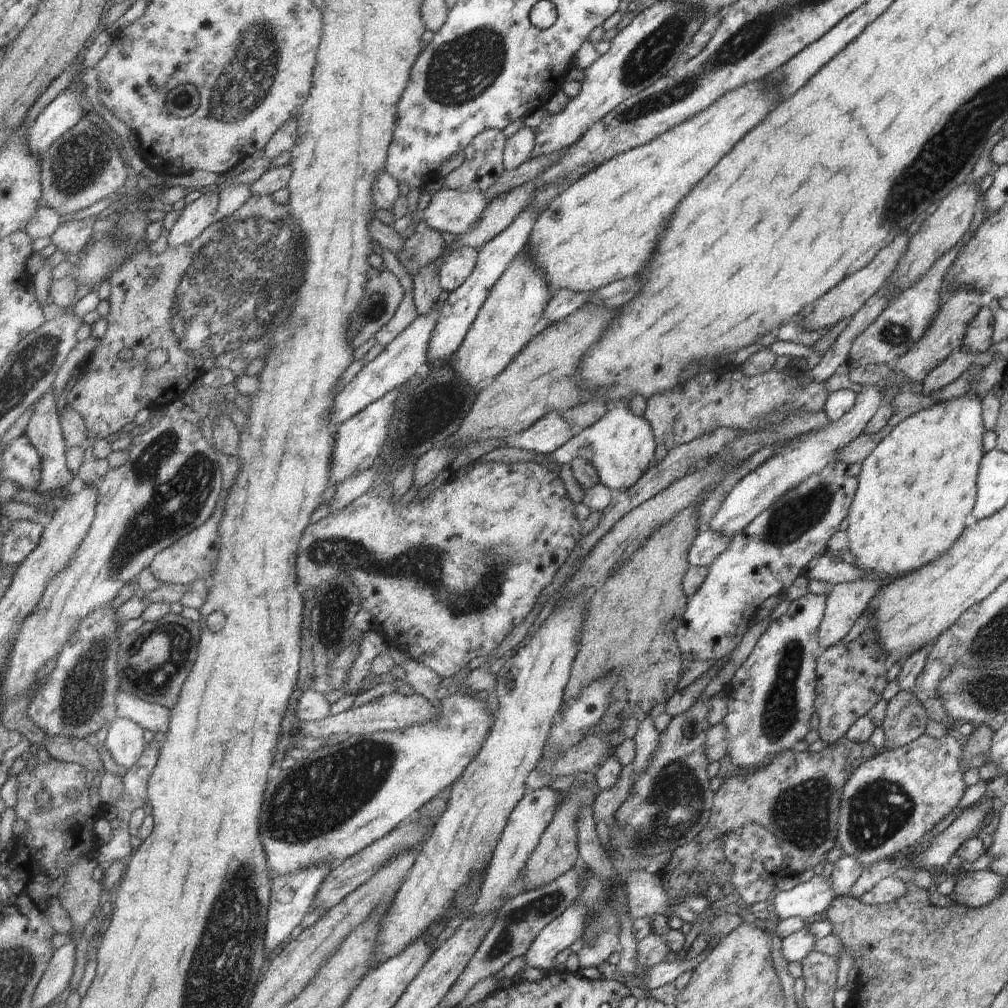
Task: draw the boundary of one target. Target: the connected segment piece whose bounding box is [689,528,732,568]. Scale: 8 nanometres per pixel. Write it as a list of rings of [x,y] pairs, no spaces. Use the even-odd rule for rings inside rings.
[[[710,528],[700,531],[690,552],[690,563],[693,567],[709,568],[710,564],[728,548],[730,540],[732,538],[728,536],[714,534],[714,530]]]

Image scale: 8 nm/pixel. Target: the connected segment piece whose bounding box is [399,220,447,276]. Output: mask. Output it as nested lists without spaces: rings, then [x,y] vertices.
[[[422,220],[416,231],[408,238],[399,260],[410,275],[413,276],[420,268],[436,263],[444,256],[447,246],[441,233],[440,230],[429,226],[427,221]]]

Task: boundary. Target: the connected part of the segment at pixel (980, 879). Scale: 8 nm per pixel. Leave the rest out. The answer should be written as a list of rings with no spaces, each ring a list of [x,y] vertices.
[[[959,871],[956,874],[962,874],[962,879],[958,876],[958,882],[949,897],[958,905],[970,908],[980,908],[992,902],[998,894],[1002,894],[1002,886],[1006,882],[1007,876],[1001,876],[986,871]]]

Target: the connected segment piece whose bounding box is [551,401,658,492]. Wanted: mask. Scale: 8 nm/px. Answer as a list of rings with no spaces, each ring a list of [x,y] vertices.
[[[617,401],[609,404],[609,411],[604,418],[592,427],[580,430],[573,440],[552,453],[552,458],[564,465],[569,464],[580,456],[592,460],[600,472],[602,483],[616,492],[628,491],[636,486],[647,474],[656,458],[657,438],[654,427],[645,416],[636,416],[630,410],[630,401]]]

